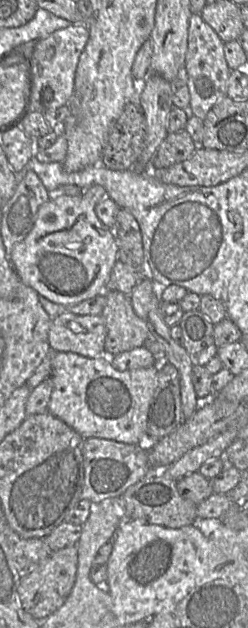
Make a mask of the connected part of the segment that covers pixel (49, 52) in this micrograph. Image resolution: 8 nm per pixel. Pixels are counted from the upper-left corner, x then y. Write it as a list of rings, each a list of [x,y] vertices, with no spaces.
[[[72,23],[54,31],[45,38],[29,41],[16,52],[26,51],[33,75],[33,93],[30,112],[57,109],[69,103],[74,93],[75,75],[80,56],[88,42],[89,29],[86,23]]]

